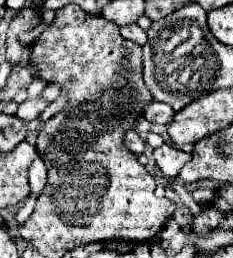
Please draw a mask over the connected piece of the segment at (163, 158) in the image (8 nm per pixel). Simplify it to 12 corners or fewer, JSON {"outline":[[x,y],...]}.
{"outline":[[172,145],[154,149],[154,159],[164,177],[178,177],[192,159]]}

